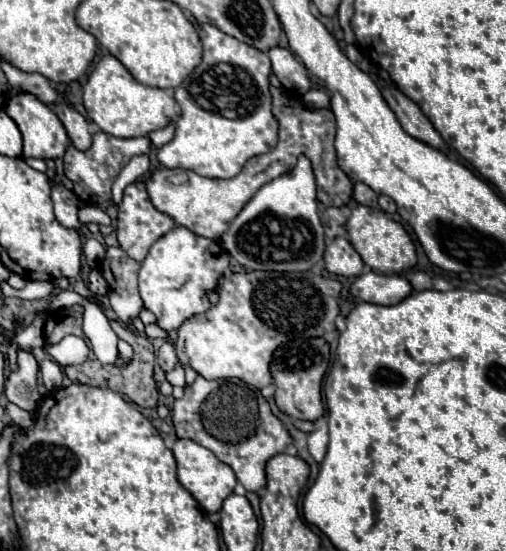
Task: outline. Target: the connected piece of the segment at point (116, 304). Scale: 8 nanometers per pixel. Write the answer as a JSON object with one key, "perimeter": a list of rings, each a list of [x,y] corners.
{"perimeter":[[[108,247],[100,267],[102,277],[108,281],[108,299],[120,321],[130,323],[132,317],[144,307],[138,293],[140,263],[130,259],[120,247]]]}

